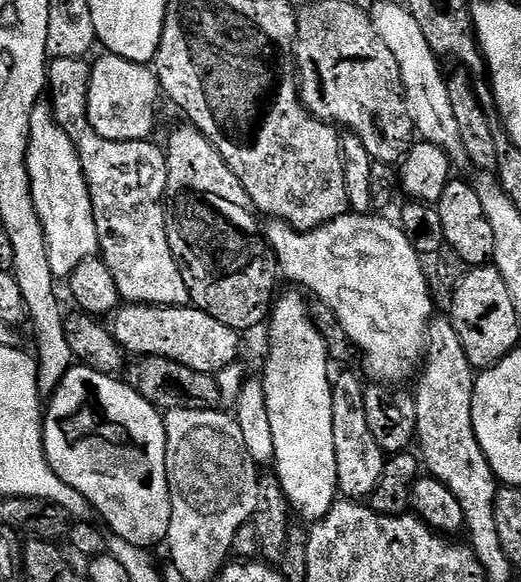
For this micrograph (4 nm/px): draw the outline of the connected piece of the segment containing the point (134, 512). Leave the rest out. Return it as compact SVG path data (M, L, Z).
M77 363L72 369L67 371L67 375L63 375L63 379L59 383L59 387L48 398L47 404L43 409L43 420L41 423L41 446L45 449L45 458L50 467L55 471L55 475L59 475L59 479L63 479L63 483L67 483L67 487L75 487L75 491L79 491L79 495L83 495L88 499L93 507L94 514L98 518L109 524L108 532L114 537L122 537L127 543L137 545L141 549L152 550L152 545L157 545L166 540L171 527L171 495L169 494L169 484L167 483L167 431L165 430L165 419L162 410L155 408L151 403L147 403L147 399L143 399L143 395L139 395L124 380L118 379L116 376L100 373L94 369L88 369L86 365Z

